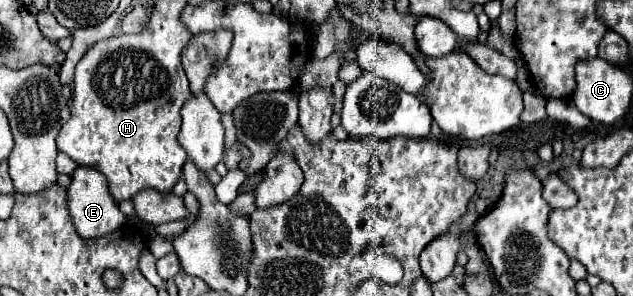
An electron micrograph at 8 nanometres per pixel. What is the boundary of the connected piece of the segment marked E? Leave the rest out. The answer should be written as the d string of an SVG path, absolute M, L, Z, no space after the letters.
M79 166L71 174L71 184L67 188L67 210L75 226L75 232L85 240L105 236L117 230L125 222L125 216L119 212L115 200L111 198L107 190L107 180L101 176L101 172L97 172L95 168L87 168L87 166Z

